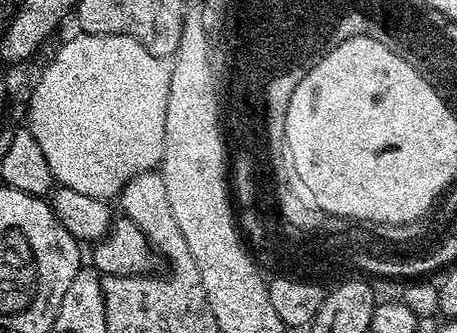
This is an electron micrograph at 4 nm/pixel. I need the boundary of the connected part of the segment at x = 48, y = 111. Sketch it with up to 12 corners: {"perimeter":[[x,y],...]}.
{"perimeter":[[63,44],[27,100],[54,180],[113,201],[165,148],[173,63]]}

